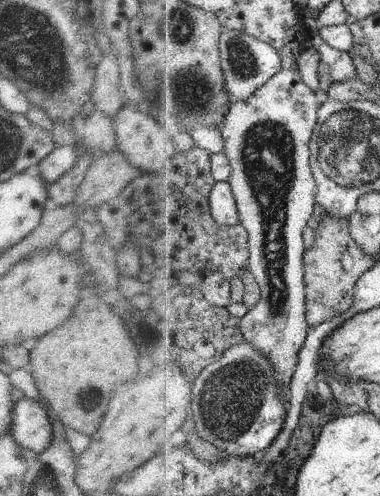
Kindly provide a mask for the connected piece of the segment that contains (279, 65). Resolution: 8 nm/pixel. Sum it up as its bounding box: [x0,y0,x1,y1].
[221,30,286,102]

